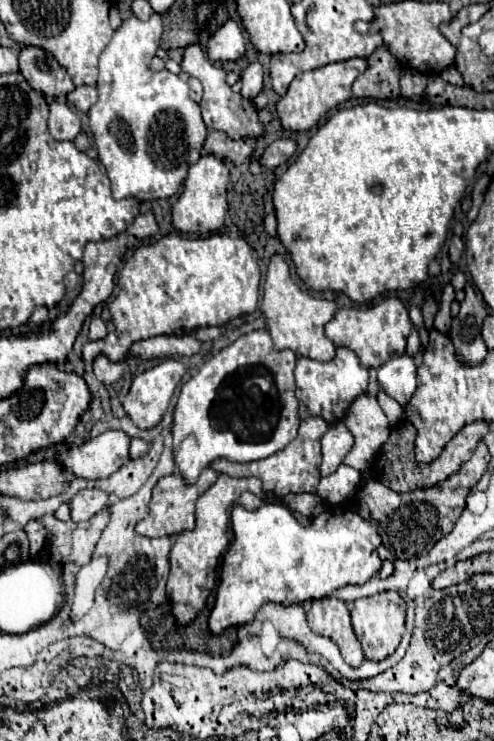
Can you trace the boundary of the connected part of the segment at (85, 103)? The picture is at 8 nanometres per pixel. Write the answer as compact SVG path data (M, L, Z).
M78 86L68 94L68 102L72 102L80 112L88 112L98 100L94 86Z

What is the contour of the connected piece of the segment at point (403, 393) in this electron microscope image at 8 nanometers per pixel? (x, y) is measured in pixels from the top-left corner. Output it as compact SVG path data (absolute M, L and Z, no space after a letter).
M406 354L390 358L378 368L380 388L392 396L398 404L406 406L416 390L416 366L414 360Z

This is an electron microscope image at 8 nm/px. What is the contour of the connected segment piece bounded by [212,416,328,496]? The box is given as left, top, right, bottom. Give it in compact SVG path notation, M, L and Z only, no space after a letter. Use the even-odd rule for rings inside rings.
M310 416L300 422L298 436L292 440L284 450L256 462L246 462L246 464L236 464L228 462L224 458L212 462L212 468L220 474L236 476L236 478L250 478L256 476L262 480L262 490L266 494L274 496L286 496L286 494L300 494L300 492L316 492L318 482L320 482L320 462L322 462L322 452L320 452L320 438L328 430L328 422L320 416Z

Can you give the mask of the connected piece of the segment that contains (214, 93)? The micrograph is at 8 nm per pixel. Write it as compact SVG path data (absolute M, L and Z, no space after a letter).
M198 42L184 48L182 72L186 72L188 76L198 78L202 82L202 86L204 86L204 96L202 96L200 108L202 108L202 120L208 126L208 130L212 130L212 128L214 130L222 130L222 132L226 132L234 140L240 140L240 138L246 138L246 136L260 138L264 134L264 126L258 122L258 110L254 108L254 104L250 100L242 98L240 94L232 92L232 88L224 80L226 72L222 68L216 68L208 60L206 52L202 50L202 46Z

